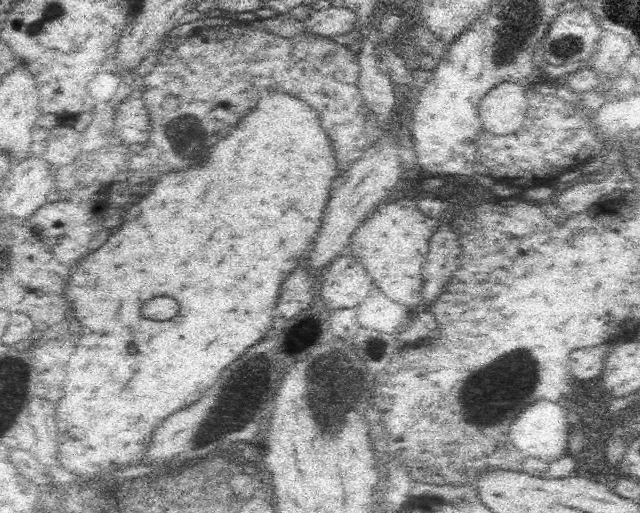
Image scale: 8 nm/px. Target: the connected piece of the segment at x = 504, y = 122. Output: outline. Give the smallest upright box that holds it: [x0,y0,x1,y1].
[479,82,534,135]

